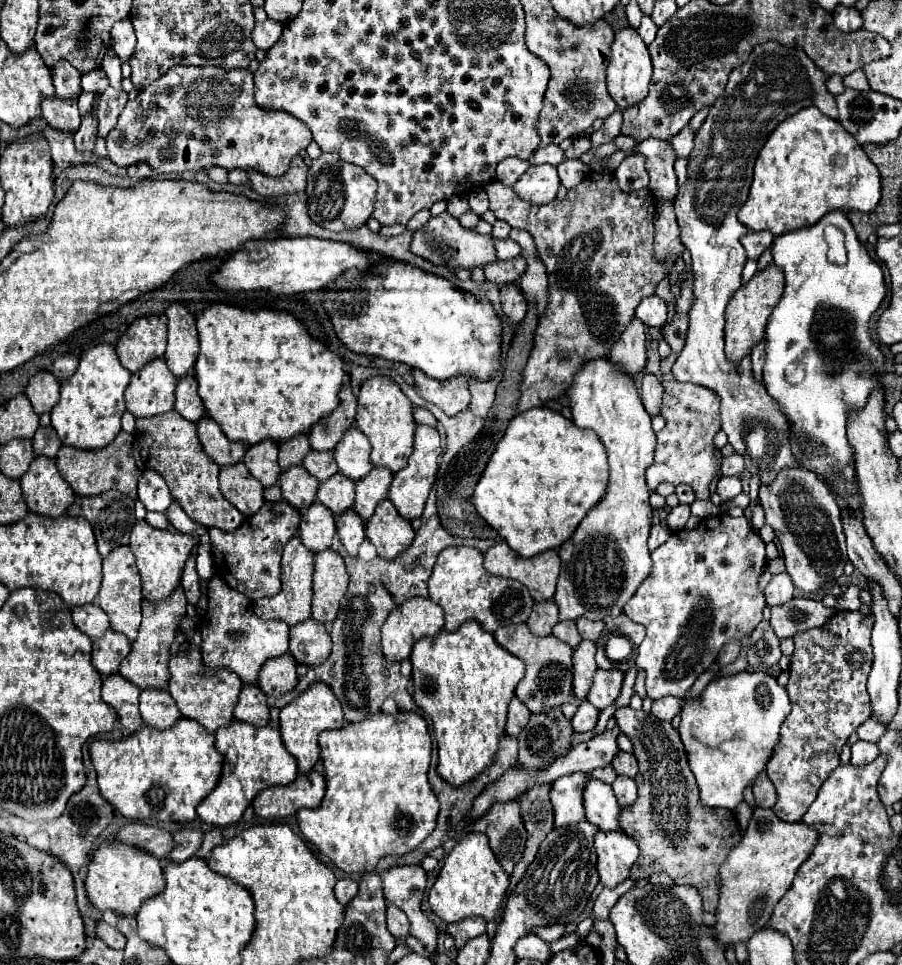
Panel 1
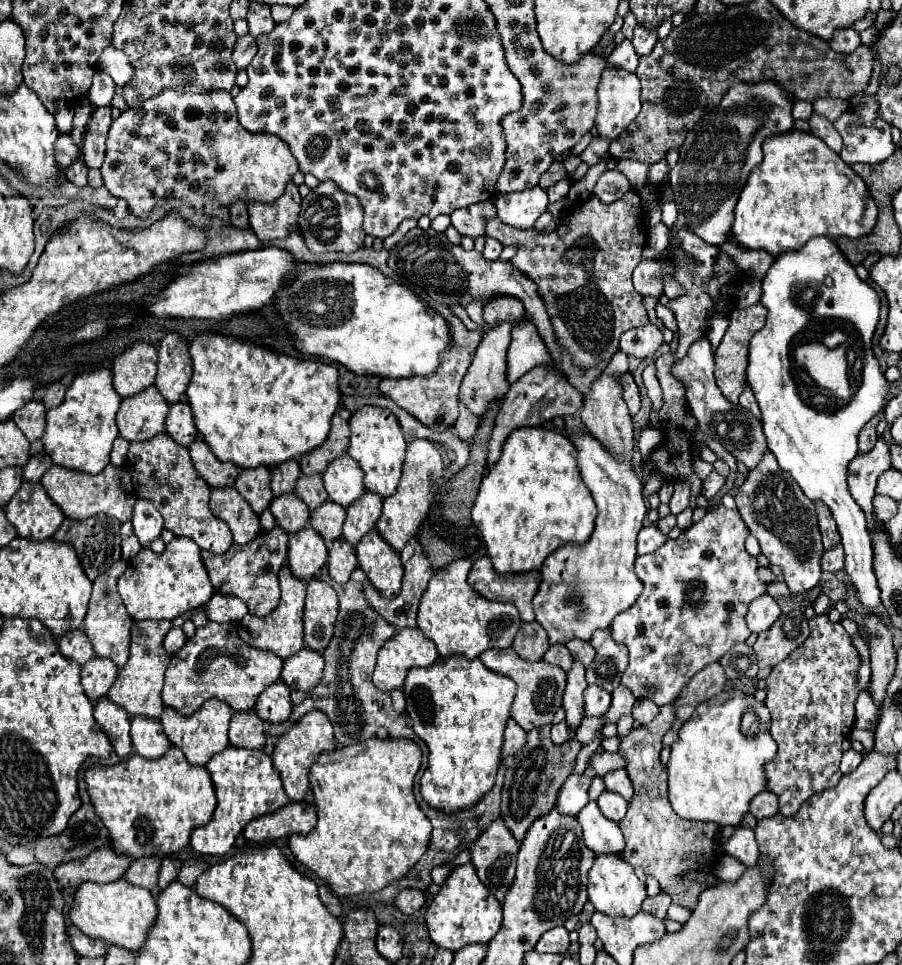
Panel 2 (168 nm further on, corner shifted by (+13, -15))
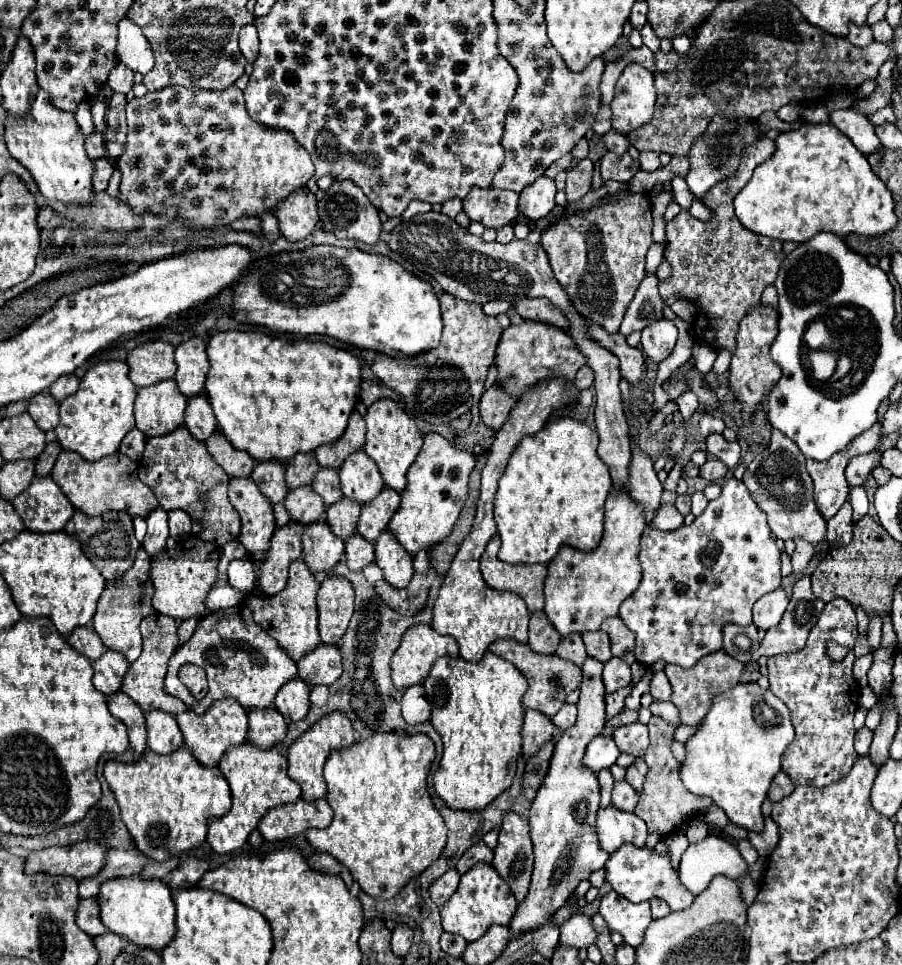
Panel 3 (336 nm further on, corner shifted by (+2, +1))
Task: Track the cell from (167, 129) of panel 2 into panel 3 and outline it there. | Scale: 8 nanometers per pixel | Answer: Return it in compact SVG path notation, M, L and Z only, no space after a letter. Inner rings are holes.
M236 84L224 88L224 92L192 92L176 86L148 92L126 104L126 118L128 138L116 166L122 172L120 196L136 214L164 214L168 208L176 208L182 218L196 226L216 230L240 216L258 216L266 210L274 210L292 190L306 186L314 174L308 152L304 152L288 132L272 132L272 128L264 128L248 116L244 92Z

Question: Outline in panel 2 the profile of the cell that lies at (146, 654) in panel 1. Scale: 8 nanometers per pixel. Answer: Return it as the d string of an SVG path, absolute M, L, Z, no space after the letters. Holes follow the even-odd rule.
M135 622L131 628L131 656L125 668L119 670L119 676L115 684L109 690L109 700L119 704L127 710L127 714L133 716L149 716L159 720L163 714L163 702L161 702L161 688L163 688L163 674L169 666L171 656L163 648L163 638L169 632L171 622Z

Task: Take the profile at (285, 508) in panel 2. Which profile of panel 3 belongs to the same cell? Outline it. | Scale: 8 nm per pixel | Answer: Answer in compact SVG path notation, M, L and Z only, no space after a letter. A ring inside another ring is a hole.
M310 486L290 490L284 500L284 506L288 514L292 516L292 520L300 524L312 524L320 520L322 514L326 512L326 504L320 500L320 496Z

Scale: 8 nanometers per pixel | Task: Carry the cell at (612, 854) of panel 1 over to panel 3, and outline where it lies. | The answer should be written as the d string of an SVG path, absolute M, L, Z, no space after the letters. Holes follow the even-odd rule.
M622 844L622 848L610 854L604 870L606 870L606 882L620 896L628 898L634 904L650 898L662 898L662 900L668 900L670 910L684 910L694 902L694 896L678 880L678 872L674 872L670 858L658 856L654 850L648 850L646 846L636 848L632 844Z

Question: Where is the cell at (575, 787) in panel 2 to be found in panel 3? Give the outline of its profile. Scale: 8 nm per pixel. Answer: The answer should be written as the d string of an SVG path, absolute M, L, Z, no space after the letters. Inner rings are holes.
M596 736L588 748L586 748L586 754L584 754L584 766L592 772L600 772L604 768L610 768L616 758L618 758L620 750L616 748L612 736Z

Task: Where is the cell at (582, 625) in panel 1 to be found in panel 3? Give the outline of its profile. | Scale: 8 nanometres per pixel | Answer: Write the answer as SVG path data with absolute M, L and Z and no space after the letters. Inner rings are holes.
M602 630L582 632L582 638L584 638L584 644L586 644L588 656L592 656L592 658L596 658L600 662L608 662L612 658L610 640L608 640L606 632L602 632Z

